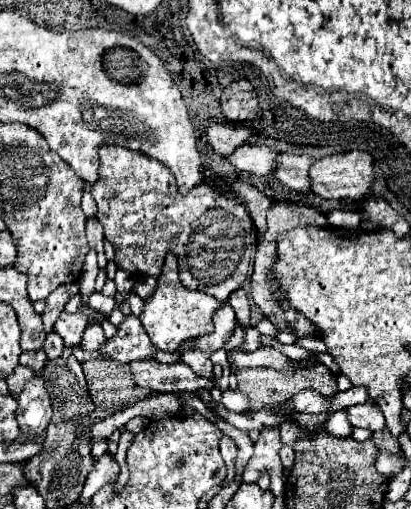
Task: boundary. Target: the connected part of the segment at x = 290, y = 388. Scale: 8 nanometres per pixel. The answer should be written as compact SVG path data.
M319 363L311 369L285 369L285 371L273 371L273 369L265 369L265 367L239 369L235 375L239 381L241 393L245 393L249 397L251 411L259 411L263 407L281 407L283 401L291 399L295 393L305 391L305 389L313 389L317 393L323 393L325 397L331 397L337 393L337 377L323 363Z

